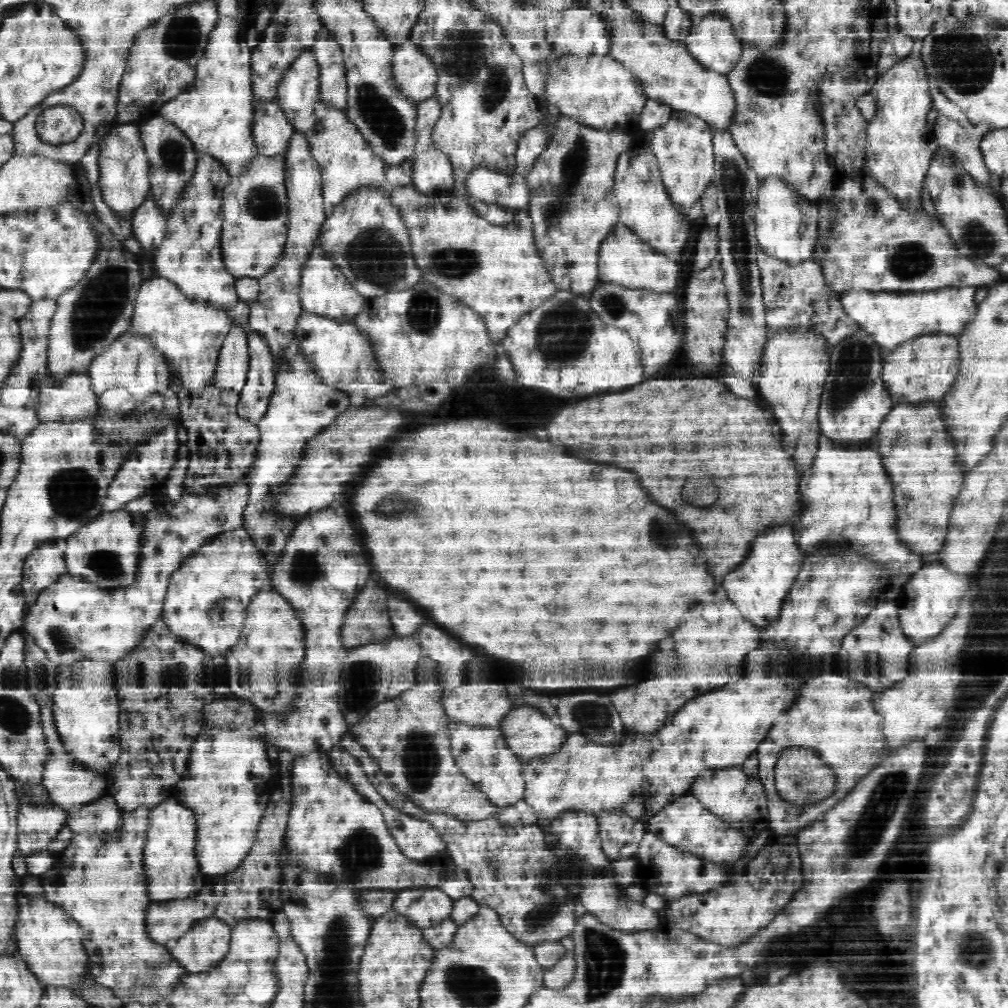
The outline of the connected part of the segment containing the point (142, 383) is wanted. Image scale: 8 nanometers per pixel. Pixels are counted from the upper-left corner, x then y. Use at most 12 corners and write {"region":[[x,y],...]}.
{"region":[[119,336],[86,374],[99,414],[117,418],[168,389],[162,355]]}

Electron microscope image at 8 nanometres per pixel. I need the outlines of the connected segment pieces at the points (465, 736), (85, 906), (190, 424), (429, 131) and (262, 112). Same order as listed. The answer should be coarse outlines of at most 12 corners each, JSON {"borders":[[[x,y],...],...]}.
{"borders":[[[452,724],[460,770],[499,809],[523,799],[498,727]],[[151,808],[76,832],[40,875],[80,924],[88,970],[121,1001],[158,1001],[184,969],[142,912]],[[216,380],[177,393],[198,492],[256,460],[259,426]],[[434,96],[416,105],[411,184],[448,193],[451,157],[433,141],[440,106]],[[277,99],[255,100],[257,152],[285,153],[294,130]]]}

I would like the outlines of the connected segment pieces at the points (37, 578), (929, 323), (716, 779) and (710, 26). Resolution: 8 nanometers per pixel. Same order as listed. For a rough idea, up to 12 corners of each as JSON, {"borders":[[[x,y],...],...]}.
{"borders":[[[58,540],[28,554],[22,588],[34,604],[38,592],[66,572]],[[976,288],[852,291],[846,314],[886,355],[916,336],[961,335]],[[705,768],[690,792],[756,841],[770,822],[761,778]],[[728,19],[695,21],[684,41],[726,75],[742,54]]]}

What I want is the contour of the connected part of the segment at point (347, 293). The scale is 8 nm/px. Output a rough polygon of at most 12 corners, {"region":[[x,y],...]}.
{"region":[[318,247],[302,269],[303,310],[352,321],[366,298]]}

